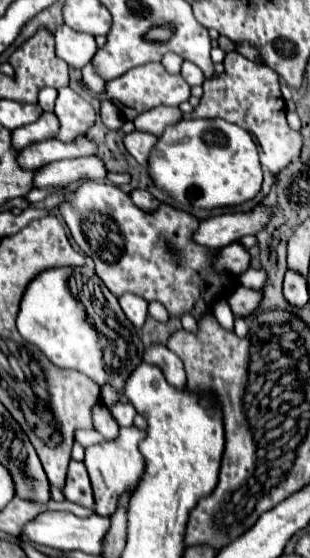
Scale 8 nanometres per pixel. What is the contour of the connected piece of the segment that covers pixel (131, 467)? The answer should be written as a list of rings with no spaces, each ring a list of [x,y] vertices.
[[[121,428],[117,440],[105,442],[105,444],[95,444],[93,448],[85,450],[85,466],[91,478],[93,486],[93,496],[95,496],[95,512],[99,516],[111,516],[117,506],[119,498],[127,492],[135,492],[143,472],[145,472],[145,458],[139,452],[139,442],[145,438],[143,430],[137,428]]]

